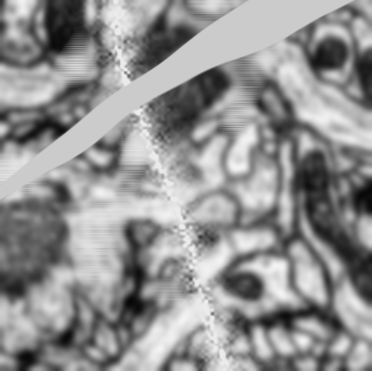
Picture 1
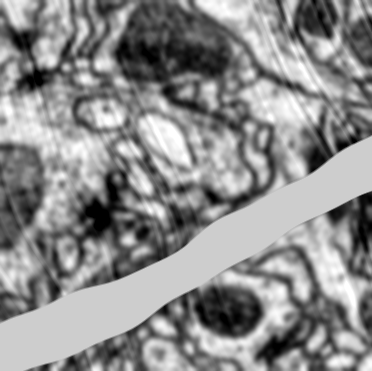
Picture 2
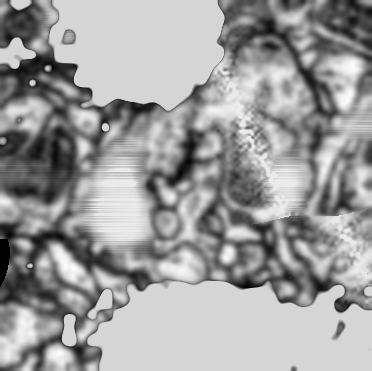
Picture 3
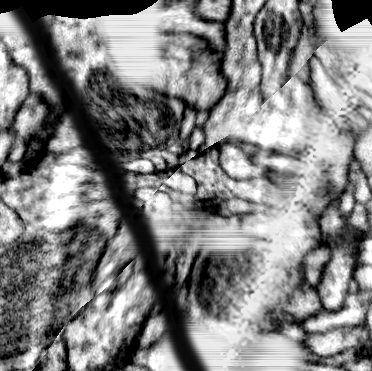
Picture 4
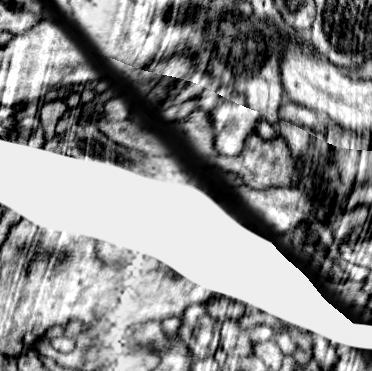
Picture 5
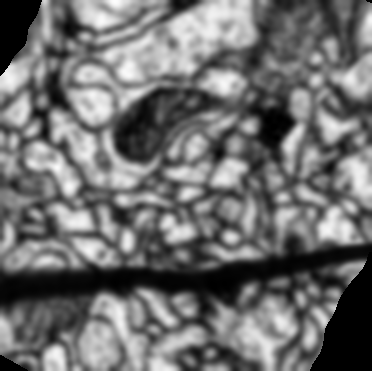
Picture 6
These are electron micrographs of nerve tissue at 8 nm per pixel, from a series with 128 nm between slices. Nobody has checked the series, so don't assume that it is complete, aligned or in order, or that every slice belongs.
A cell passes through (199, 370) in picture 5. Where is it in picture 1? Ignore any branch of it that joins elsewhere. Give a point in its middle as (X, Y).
(187, 369)

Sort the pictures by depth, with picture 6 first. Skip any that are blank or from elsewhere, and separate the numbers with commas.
6, 3, 4, 2, 1, 5

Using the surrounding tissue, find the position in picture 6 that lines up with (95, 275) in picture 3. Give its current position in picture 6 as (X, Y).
(242, 303)

